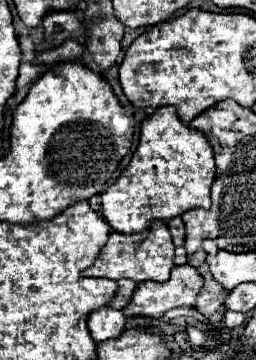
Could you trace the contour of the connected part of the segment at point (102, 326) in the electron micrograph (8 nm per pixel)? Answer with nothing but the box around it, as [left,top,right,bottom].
[87,306,125,342]

